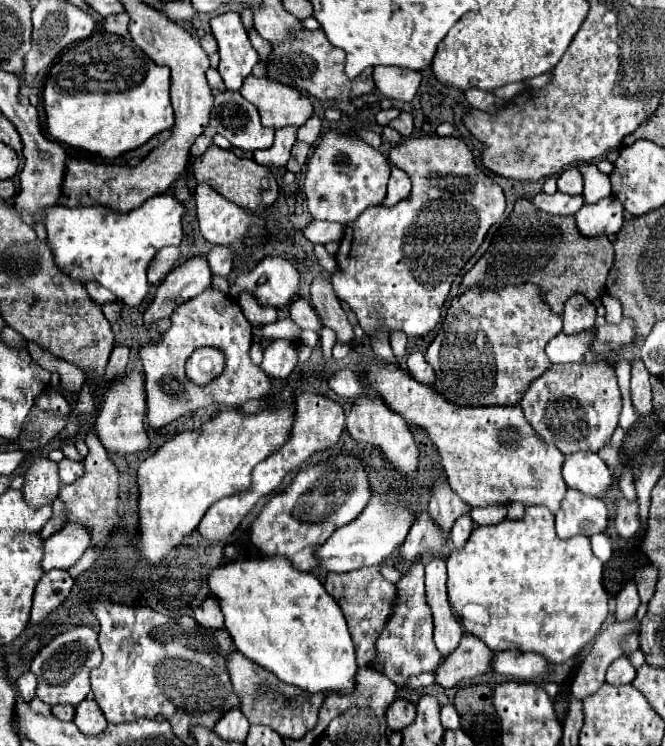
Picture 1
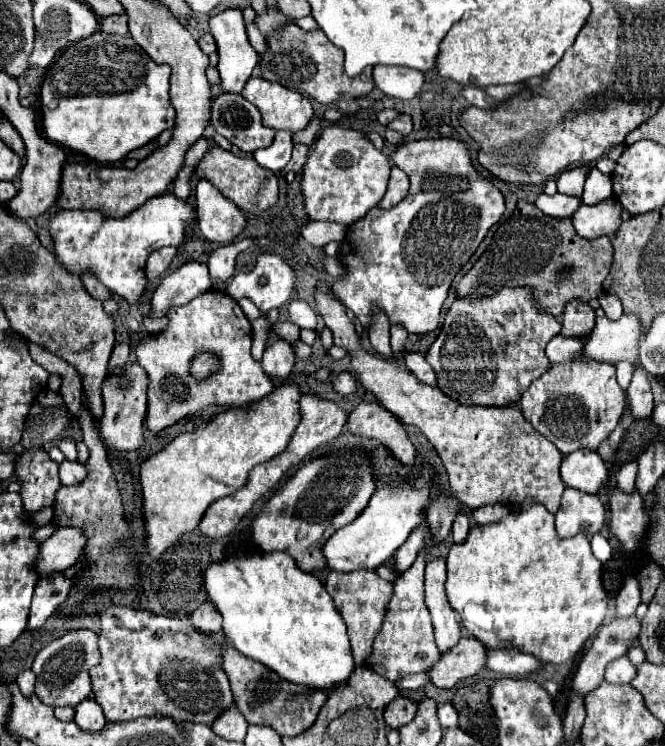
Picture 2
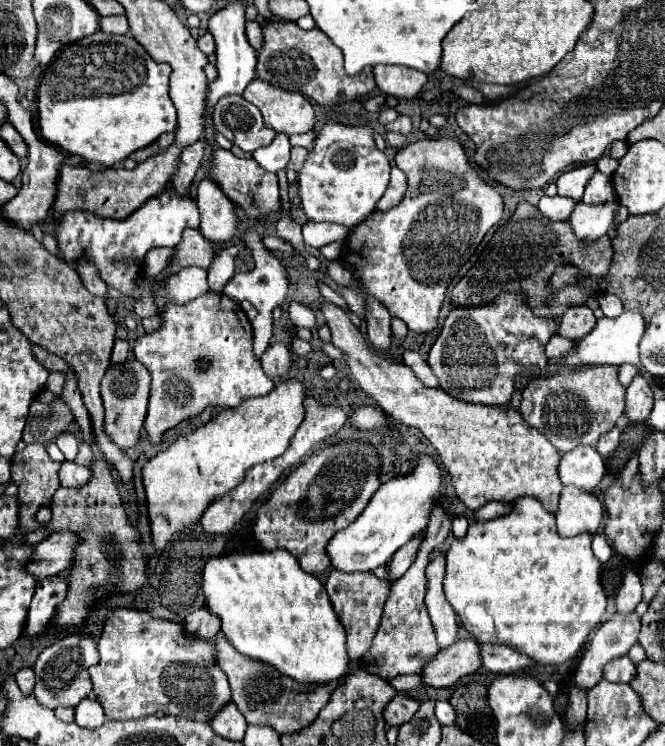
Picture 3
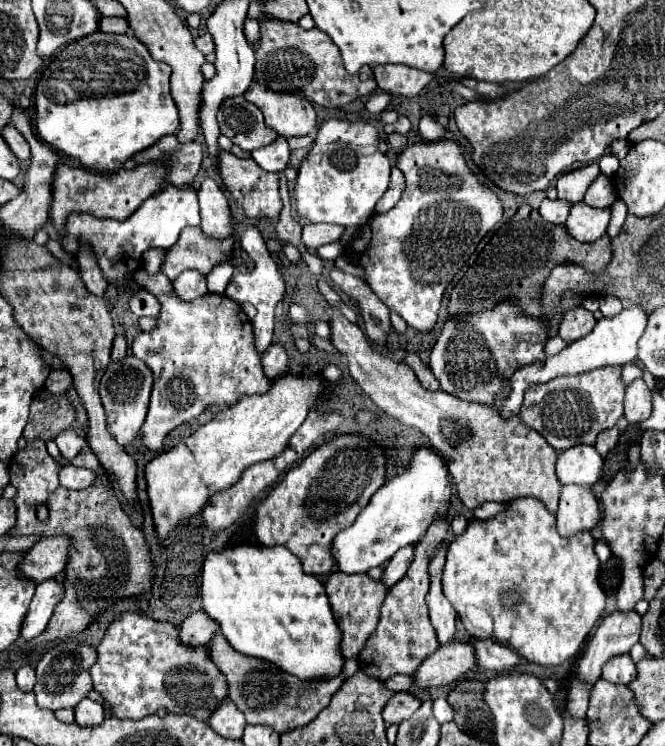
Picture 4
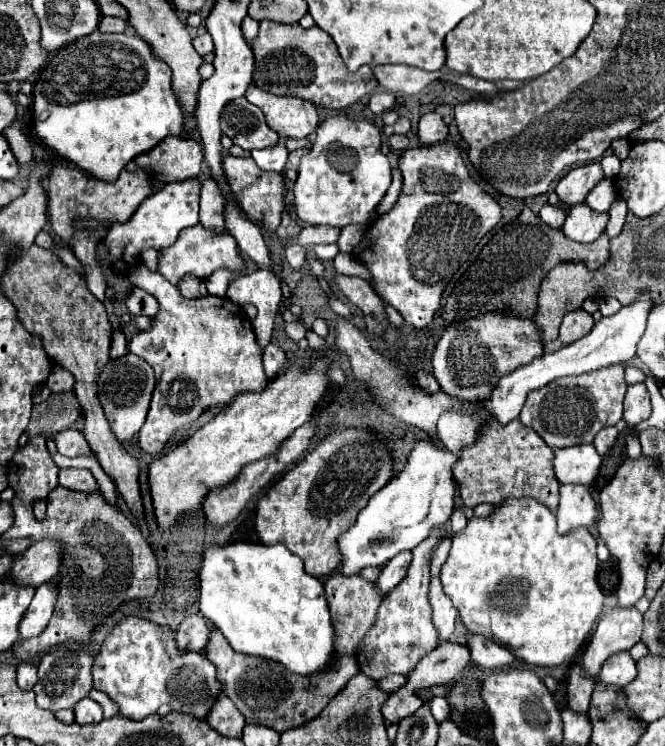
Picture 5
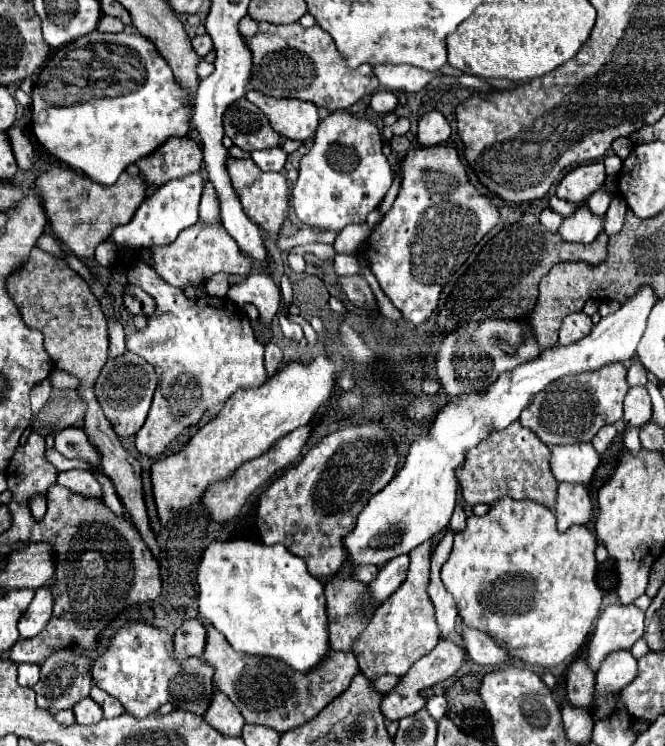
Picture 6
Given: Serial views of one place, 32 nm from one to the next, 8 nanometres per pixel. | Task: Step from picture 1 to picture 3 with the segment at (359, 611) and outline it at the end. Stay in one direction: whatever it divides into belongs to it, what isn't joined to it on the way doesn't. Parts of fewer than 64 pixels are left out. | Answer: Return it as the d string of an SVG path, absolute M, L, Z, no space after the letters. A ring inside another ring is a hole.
M330 572L328 580L326 580L326 592L334 604L336 614L340 616L344 628L346 628L346 636L348 636L348 654L352 658L352 662L360 664L362 656L368 652L372 638L376 636L378 628L380 628L380 620L382 620L382 610L384 604L388 600L390 594L390 582L376 578L372 572L354 572L354 574L344 574L344 572Z

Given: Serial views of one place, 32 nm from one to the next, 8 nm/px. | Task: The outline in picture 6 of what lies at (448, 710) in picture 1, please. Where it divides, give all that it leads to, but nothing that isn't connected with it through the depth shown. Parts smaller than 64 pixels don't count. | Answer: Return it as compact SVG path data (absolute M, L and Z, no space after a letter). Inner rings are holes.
M432 696L432 698L426 702L426 708L428 708L428 712L430 712L430 716L432 716L434 720L440 720L440 718L444 718L446 712L448 712L448 702L446 702L444 696Z

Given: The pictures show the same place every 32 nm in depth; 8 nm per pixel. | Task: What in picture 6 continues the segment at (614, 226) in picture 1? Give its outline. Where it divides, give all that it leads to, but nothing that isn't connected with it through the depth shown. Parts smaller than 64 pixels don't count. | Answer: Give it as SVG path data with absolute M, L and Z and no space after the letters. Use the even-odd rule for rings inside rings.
M580 206L574 210L572 216L568 216L562 222L558 234L564 236L568 242L588 244L588 242L596 240L598 234L604 230L604 220L606 220L606 216L592 214L588 206Z

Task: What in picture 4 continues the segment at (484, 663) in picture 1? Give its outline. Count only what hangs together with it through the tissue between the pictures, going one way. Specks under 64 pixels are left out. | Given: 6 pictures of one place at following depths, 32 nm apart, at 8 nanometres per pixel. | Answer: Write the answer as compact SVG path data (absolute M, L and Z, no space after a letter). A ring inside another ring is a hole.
M470 640L452 642L438 648L436 654L424 660L424 664L414 674L416 686L448 686L476 666L478 662L474 644Z

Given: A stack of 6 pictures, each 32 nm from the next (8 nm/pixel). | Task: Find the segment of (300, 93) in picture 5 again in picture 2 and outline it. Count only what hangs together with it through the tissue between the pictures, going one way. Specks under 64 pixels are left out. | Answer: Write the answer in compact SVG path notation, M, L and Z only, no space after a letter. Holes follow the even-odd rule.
M294 24L288 26L288 30L280 34L280 38L268 40L268 52L260 58L260 66L262 66L262 76L266 80L298 90L300 94L306 94L322 104L360 98L372 92L374 88L372 68L366 68L356 78L348 78L344 74L344 52L332 46L332 42L328 42L326 34L320 28L306 32L302 28L296 28Z

